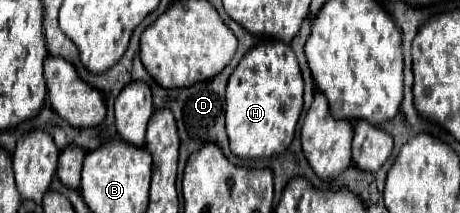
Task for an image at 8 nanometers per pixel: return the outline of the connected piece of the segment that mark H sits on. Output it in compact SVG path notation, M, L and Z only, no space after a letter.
M264 41L256 47L252 47L244 57L242 63L234 69L230 75L228 87L226 87L226 133L230 141L230 149L238 157L272 157L282 155L296 133L296 123L304 107L304 83L302 73L298 67L298 59L290 45L284 41Z

